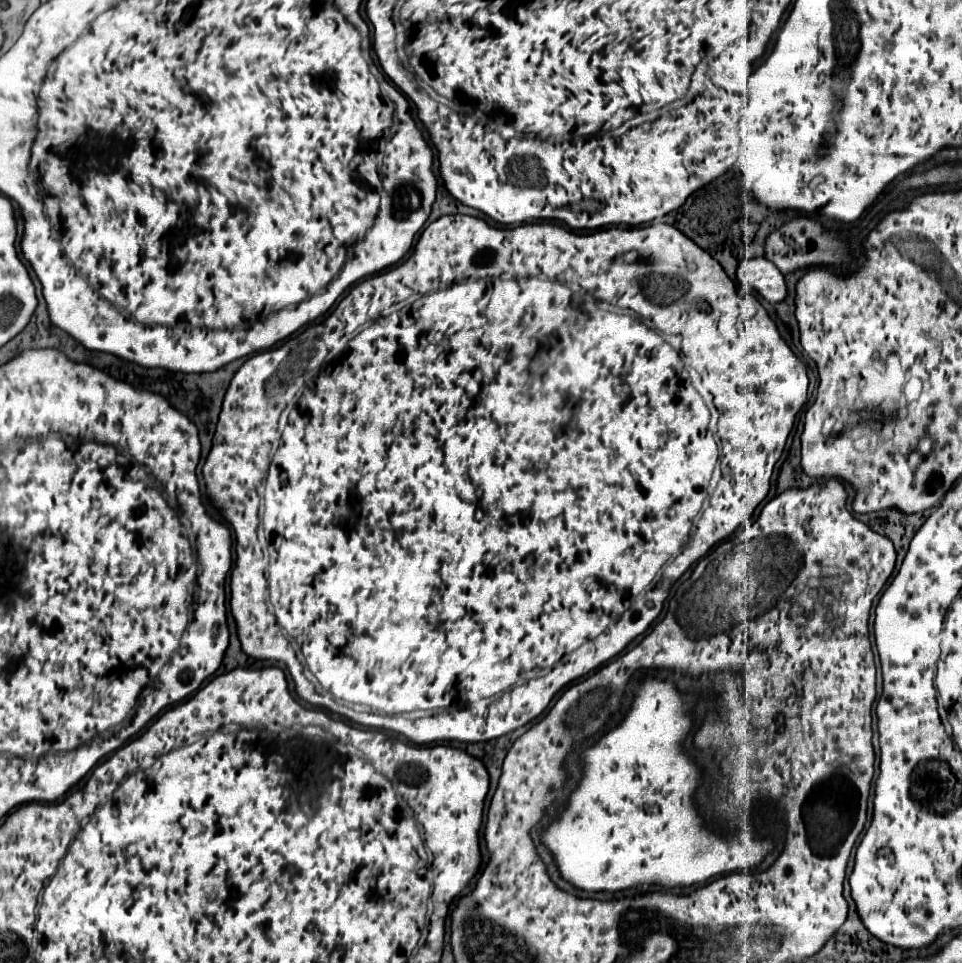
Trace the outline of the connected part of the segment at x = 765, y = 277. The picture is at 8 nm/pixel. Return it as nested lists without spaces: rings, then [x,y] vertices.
[[[764,257],[744,258],[736,270],[738,291],[760,293],[768,303],[780,303],[786,297],[784,275]]]

